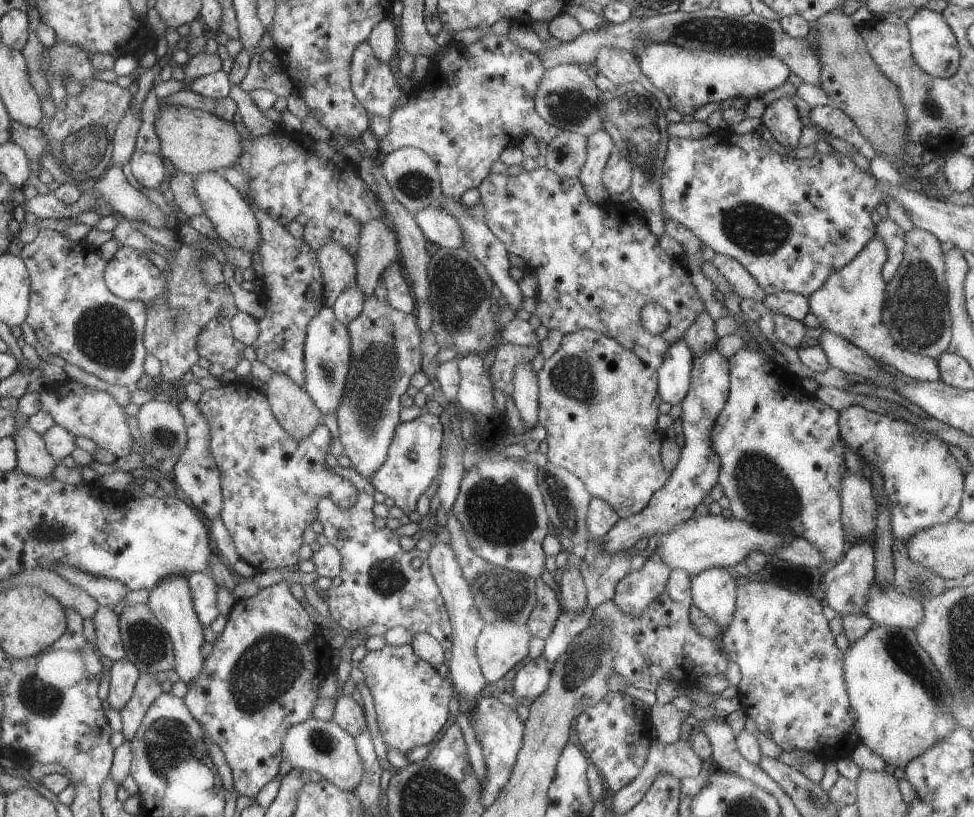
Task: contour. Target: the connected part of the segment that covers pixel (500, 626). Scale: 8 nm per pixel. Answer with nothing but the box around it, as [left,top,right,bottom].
[477,620,531,686]

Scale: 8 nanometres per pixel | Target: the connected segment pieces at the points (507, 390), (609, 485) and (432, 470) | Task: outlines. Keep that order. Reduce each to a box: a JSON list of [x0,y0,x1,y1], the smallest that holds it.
[[489,344,541,396],[537,329,671,519],[368,413,444,515]]

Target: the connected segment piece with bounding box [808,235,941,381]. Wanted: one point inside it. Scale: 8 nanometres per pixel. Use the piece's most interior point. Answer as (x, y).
(850, 303)

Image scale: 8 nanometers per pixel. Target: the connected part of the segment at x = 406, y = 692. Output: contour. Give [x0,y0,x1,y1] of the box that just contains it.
[359,644,454,754]

